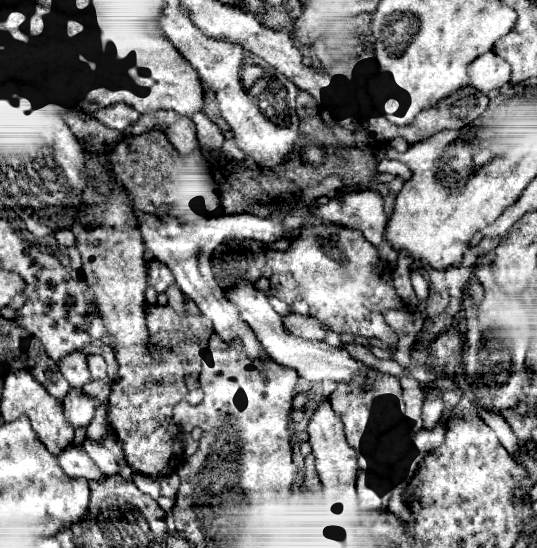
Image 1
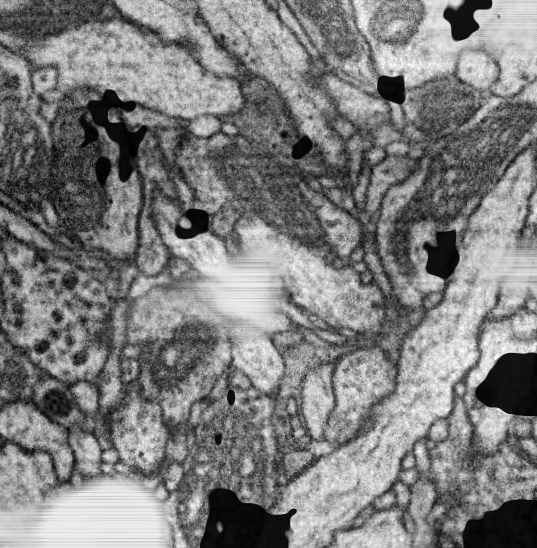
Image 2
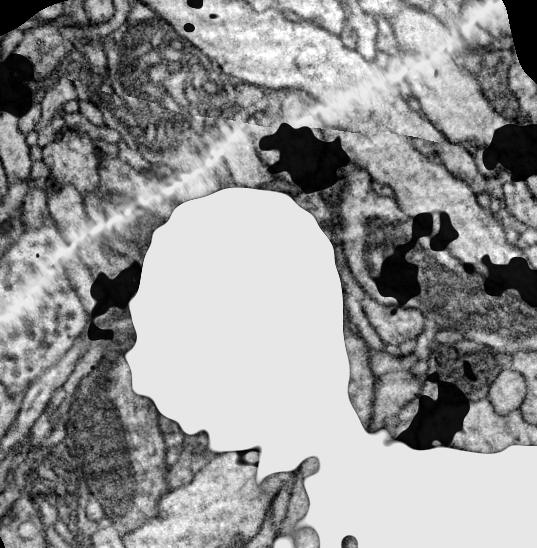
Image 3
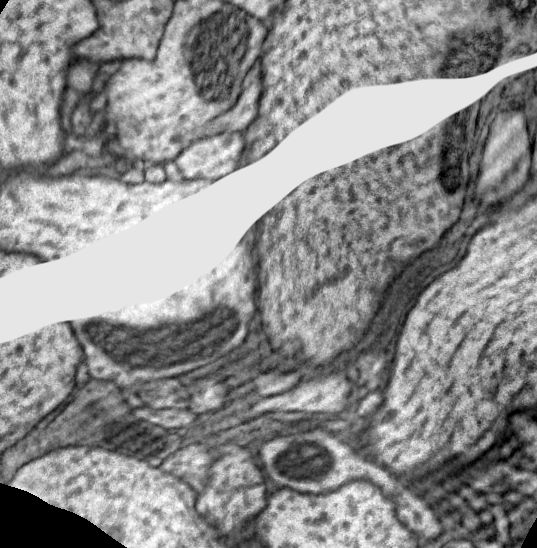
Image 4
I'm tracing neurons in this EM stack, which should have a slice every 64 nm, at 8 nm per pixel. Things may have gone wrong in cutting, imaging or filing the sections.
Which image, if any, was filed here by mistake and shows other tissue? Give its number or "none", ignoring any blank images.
4

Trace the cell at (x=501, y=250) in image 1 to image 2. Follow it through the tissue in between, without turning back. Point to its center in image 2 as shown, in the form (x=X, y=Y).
(x=514, y=293)

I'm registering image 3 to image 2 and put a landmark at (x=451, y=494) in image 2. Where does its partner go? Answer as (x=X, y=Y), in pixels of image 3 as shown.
(x=382, y=1)

